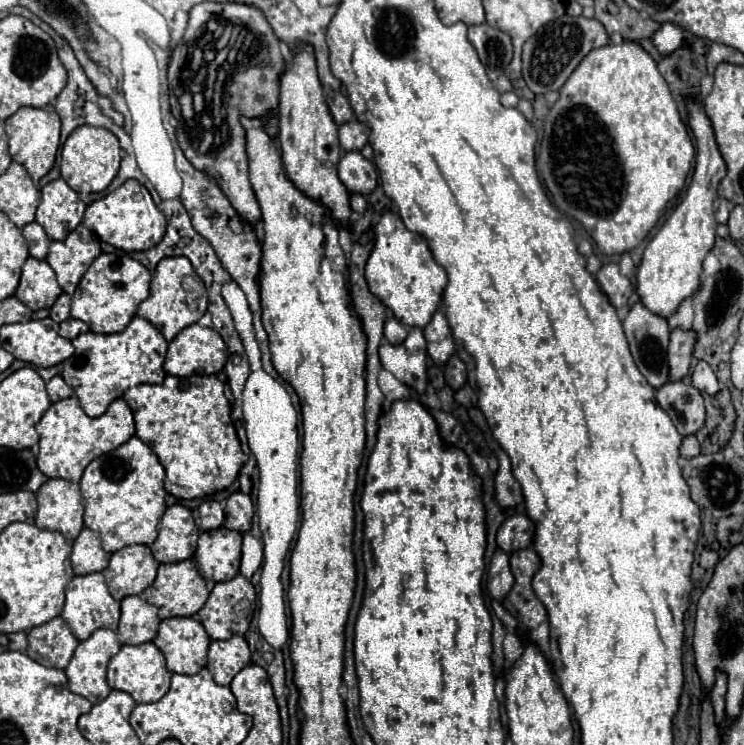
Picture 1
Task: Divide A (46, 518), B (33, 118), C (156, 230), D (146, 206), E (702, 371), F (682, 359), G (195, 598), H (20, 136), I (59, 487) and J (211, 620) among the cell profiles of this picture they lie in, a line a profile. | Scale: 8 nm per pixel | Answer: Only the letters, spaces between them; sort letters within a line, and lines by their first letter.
A I
B H
C D
E
F
G
J

